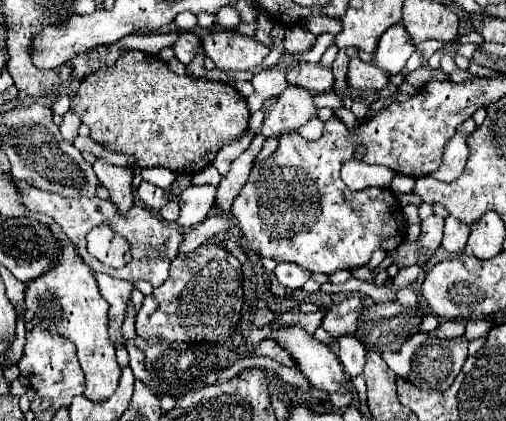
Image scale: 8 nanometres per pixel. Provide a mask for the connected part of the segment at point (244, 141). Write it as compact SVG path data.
M245 130L237 140L233 140L231 144L227 144L227 146L223 146L219 152L217 152L217 156L215 156L215 160L213 160L213 164L215 164L215 168L225 176L227 172L229 172L229 168L231 168L231 162L243 152L243 150L247 150L247 146L251 144L251 140L253 140L253 132L249 132L249 130Z

